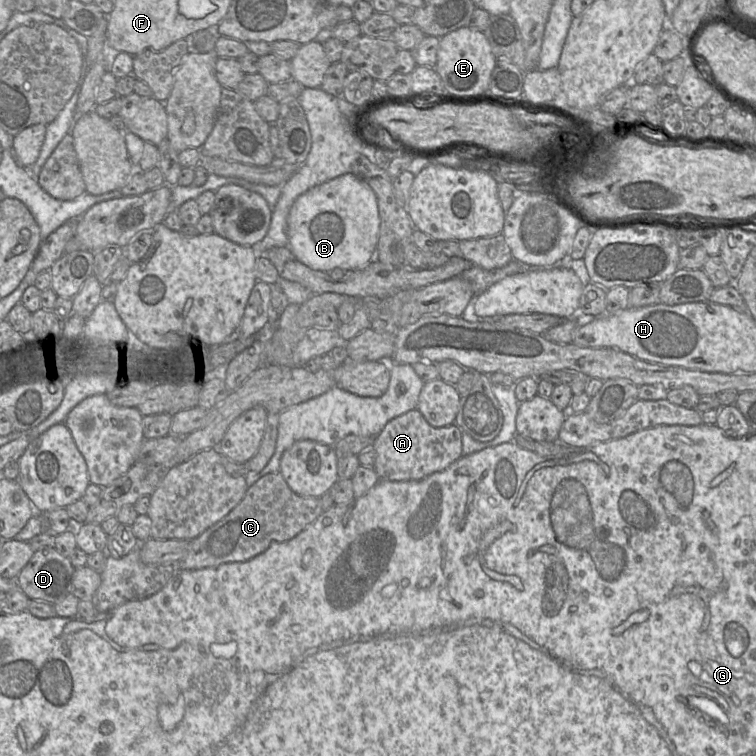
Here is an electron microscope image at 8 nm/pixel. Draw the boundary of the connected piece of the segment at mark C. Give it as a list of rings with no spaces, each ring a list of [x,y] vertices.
[[[279,471],[266,474],[247,488],[242,500],[224,518],[189,540],[187,553],[176,563],[175,569],[199,570],[247,561],[264,552],[272,543],[293,538],[323,511],[319,498],[303,497],[293,492]]]

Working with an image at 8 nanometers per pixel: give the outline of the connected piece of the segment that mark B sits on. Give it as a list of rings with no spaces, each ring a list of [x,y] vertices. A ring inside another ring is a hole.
[[[346,173],[301,194],[288,215],[288,246],[295,258],[317,271],[364,268],[376,255],[380,216],[373,189],[353,173]]]

